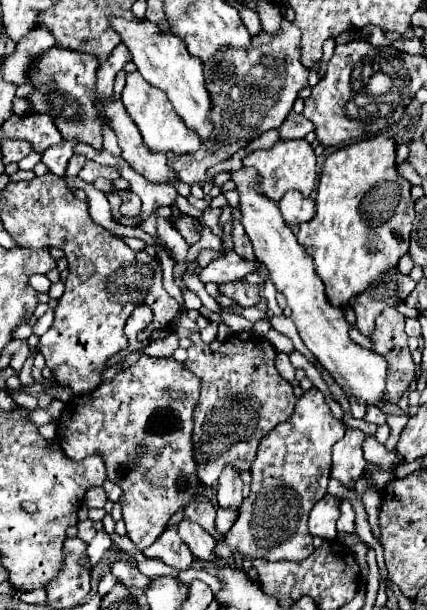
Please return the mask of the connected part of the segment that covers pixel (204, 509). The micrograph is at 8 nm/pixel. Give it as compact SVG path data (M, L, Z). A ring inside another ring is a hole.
M197 499L193 503L189 503L183 511L183 519L189 519L193 523L199 523L201 527L205 527L207 531L216 542L224 539L224 536L217 533L217 529L213 527L215 521L215 505L211 501L205 499Z

